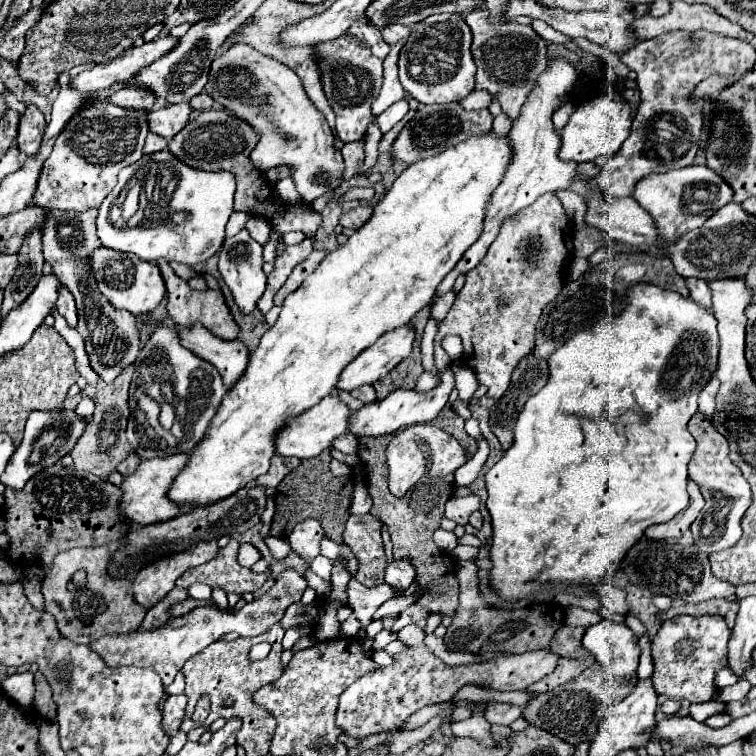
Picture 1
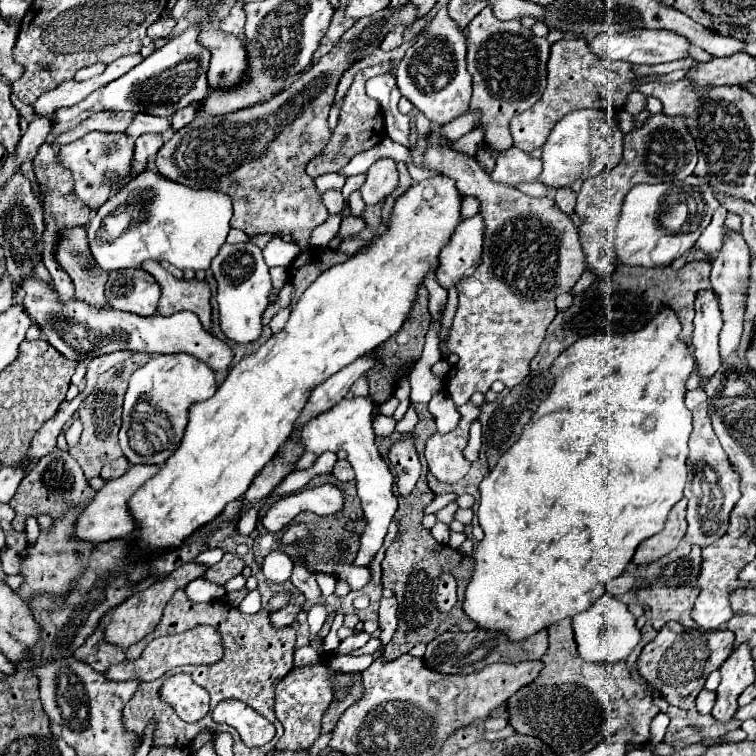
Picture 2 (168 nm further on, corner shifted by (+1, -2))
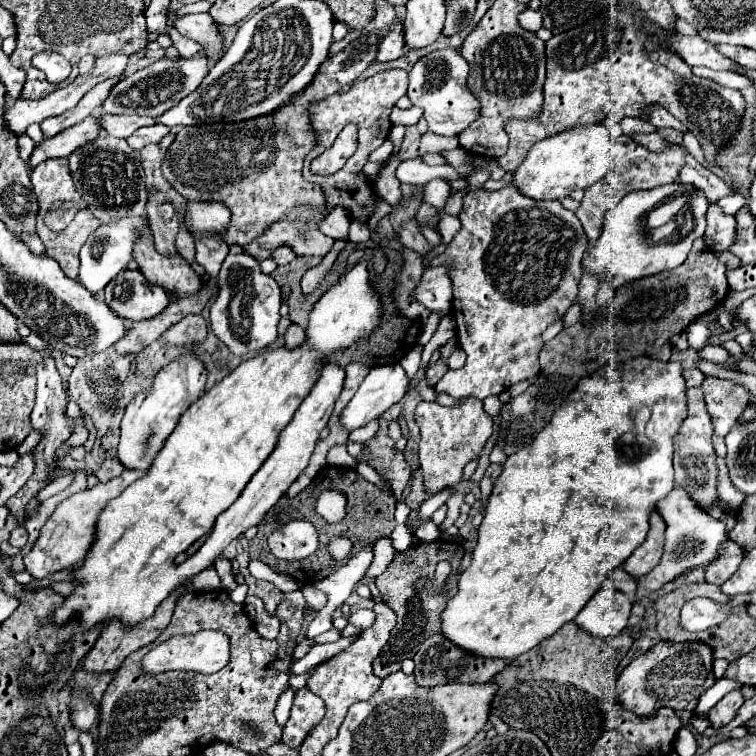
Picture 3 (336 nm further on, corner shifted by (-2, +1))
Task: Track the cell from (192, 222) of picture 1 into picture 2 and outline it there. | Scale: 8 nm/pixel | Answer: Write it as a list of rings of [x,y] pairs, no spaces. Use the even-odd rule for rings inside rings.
[[[146,168],[112,198],[88,224],[92,256],[104,270],[140,268],[146,260],[170,262],[180,270],[206,270],[226,242],[232,198],[216,190],[196,190]]]

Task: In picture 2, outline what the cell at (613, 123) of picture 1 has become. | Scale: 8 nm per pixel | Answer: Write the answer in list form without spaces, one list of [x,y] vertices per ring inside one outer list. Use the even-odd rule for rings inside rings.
[[[598,108],[570,112],[554,126],[546,144],[542,146],[544,170],[538,180],[554,188],[572,186],[574,180],[586,180],[590,176],[614,168],[622,160],[622,150],[624,150],[624,132],[618,126],[616,112]]]

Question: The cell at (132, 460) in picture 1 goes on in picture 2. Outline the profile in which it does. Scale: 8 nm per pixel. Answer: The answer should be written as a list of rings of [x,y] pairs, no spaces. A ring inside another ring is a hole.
[[[122,456],[122,458],[106,464],[106,466],[102,468],[102,474],[100,474],[100,476],[102,476],[104,480],[114,480],[114,478],[120,478],[122,474],[126,474],[128,468],[130,468],[130,462]]]

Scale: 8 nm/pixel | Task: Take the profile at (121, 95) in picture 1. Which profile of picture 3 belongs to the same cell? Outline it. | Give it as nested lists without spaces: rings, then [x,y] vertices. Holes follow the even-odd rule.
[[[87,117],[85,121],[81,121],[81,125],[75,125],[75,127],[69,127],[61,133],[57,133],[57,137],[51,137],[51,139],[45,139],[43,143],[39,143],[27,165],[29,169],[35,169],[41,161],[45,159],[55,159],[55,157],[67,157],[69,151],[81,147],[85,141],[93,141],[93,137],[97,137],[101,133],[101,129],[97,129],[97,117]]]

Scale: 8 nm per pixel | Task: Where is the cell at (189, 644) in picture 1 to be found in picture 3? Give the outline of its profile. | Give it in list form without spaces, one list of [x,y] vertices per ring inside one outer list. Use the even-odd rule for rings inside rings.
[[[201,631],[195,635],[175,635],[165,643],[153,647],[143,657],[143,669],[151,675],[169,671],[169,669],[183,669],[183,671],[199,671],[199,673],[217,673],[229,661],[229,639],[221,631]]]

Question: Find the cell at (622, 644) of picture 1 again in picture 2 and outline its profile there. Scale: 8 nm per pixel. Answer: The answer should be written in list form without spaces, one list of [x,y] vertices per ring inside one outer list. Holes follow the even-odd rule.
[[[604,594],[596,604],[592,604],[592,608],[574,614],[572,628],[576,634],[578,654],[586,662],[600,662],[600,664],[624,662],[640,642],[640,630],[636,628],[636,618],[628,612],[626,604],[622,604],[610,594]]]

